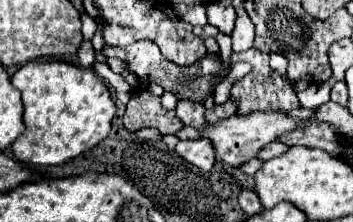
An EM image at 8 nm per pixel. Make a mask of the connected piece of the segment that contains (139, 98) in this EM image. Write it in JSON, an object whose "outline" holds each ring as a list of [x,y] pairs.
{"outline":[[[148,90],[132,92],[122,120],[130,132],[142,128],[158,128],[162,134],[176,134],[184,126],[180,118],[176,118],[174,112],[164,110],[160,98],[150,94]]]}

